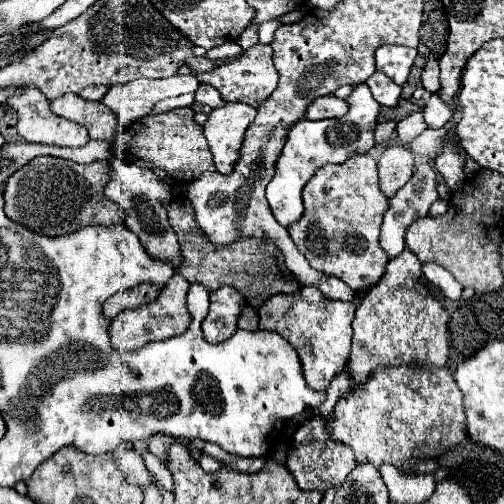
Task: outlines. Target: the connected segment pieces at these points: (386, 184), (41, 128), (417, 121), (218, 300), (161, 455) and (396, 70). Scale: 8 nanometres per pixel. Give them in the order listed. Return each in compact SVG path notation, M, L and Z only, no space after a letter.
M389 146L385 148L385 152L381 154L377 166L379 166L379 184L385 196L395 196L395 192L399 188L403 188L409 180L411 174L415 170L415 160L413 154L409 152L409 148L405 146Z
M33 84L19 86L19 96L9 96L5 100L5 104L17 112L18 122L16 129L19 132L19 136L25 138L27 142L55 144L55 146L69 146L69 148L79 148L79 146L85 146L89 142L89 136L87 136L85 128L79 128L79 124L71 124L71 122L51 114L49 100Z
M415 112L407 118L403 118L401 122L397 122L397 138L403 144L411 144L423 130L427 130L427 124L425 124L421 112Z
M223 286L211 292L209 314L201 324L205 340L217 344L233 336L237 330L237 320L243 310L243 304L245 304L243 296L231 286Z
M157 434L157 436L153 436L153 438L149 440L149 450L151 450L163 464L167 464L167 450L171 448L173 442L175 442L175 440L173 440L171 436Z
M383 46L375 52L377 70L387 74L395 84L403 86L409 78L417 50L407 46Z

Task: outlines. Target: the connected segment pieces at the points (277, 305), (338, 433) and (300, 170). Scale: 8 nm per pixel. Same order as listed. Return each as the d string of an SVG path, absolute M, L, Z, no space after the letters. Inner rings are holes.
M303 286L291 294L275 294L263 308L259 310L259 328L279 332L285 340L289 340L301 358L305 380L315 390L327 390L329 384L347 368L351 354L351 338L353 338L353 322L355 306L347 302L335 302L315 286Z
M419 364L383 366L373 370L367 382L351 388L343 398L337 400L333 414L325 422L325 430L333 440L347 444L355 452L357 464L371 462L375 468L381 468L381 464L393 464L399 472L405 470L405 462L411 458L433 460L467 440L463 396L455 384L453 372L447 366L425 368Z
M367 84L355 86L347 102L349 102L349 112L341 118L317 120L317 122L301 120L291 128L287 144L283 146L283 152L275 164L275 176L267 184L267 200L279 224L289 226L295 220L299 220L299 216L303 214L301 190L315 174L315 170L319 170L325 164L343 164L351 156L369 152L375 146L373 128L377 122L379 104L375 104L375 98L369 96L369 86Z

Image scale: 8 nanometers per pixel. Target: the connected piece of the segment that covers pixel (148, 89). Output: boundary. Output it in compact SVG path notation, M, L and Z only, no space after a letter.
M177 74L161 80L137 78L125 84L111 86L101 102L115 112L123 128L129 128L133 122L151 114L157 102L171 96L195 92L197 86L199 82L195 82L195 76L191 74Z

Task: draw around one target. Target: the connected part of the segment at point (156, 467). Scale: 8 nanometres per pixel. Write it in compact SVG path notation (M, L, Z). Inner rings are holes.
M149 450L143 452L143 460L145 460L147 468L153 472L155 480L157 480L157 482L167 490L167 492L173 494L173 476L171 476L171 472L169 472L163 464L159 464L159 460L155 460L155 456L151 456Z

